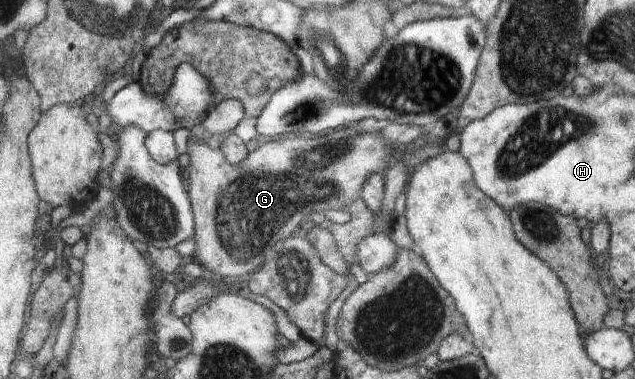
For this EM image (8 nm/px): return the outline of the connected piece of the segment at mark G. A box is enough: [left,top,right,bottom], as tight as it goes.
[188,124,399,280]

